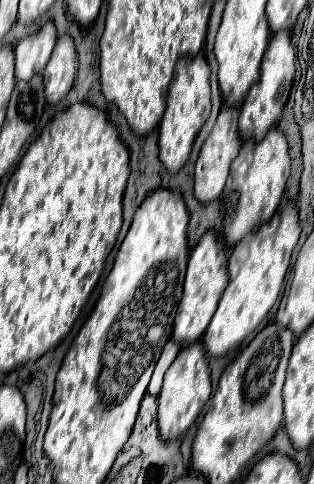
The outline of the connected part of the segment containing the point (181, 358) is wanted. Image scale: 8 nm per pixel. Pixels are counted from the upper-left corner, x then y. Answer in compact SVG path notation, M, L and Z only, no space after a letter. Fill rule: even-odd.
M200 341L186 345L180 349L172 365L164 375L164 385L158 395L158 427L162 439L176 439L180 437L200 415L204 403L210 399L212 385L210 385L210 369L204 345Z

